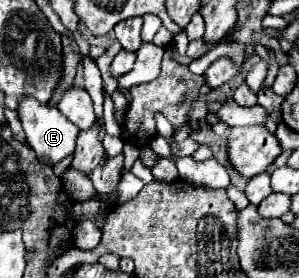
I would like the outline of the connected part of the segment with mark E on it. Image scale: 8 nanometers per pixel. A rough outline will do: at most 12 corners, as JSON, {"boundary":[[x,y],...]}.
{"boundary":[[33,97],[19,105],[27,143],[53,167],[75,153],[79,127]]}

